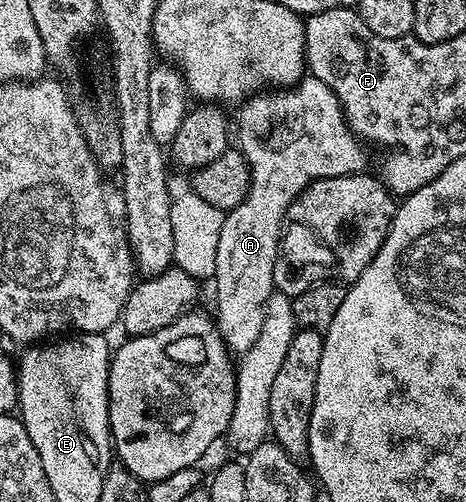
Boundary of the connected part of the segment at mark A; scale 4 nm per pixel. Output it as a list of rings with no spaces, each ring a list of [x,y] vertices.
[[[302,77],[296,86],[288,87],[284,93],[254,93],[240,103],[236,110],[235,142],[245,158],[245,163],[249,165],[249,191],[238,206],[225,214],[218,248],[215,251],[215,270],[211,282],[217,285],[217,331],[221,333],[226,348],[240,356],[251,348],[263,328],[265,306],[275,291],[273,273],[291,204],[312,182],[362,173],[368,167],[365,165],[369,158],[365,155],[366,143],[362,142],[347,124],[339,100],[331,92],[331,88],[327,88],[327,84],[323,84],[323,80],[318,78]]]

